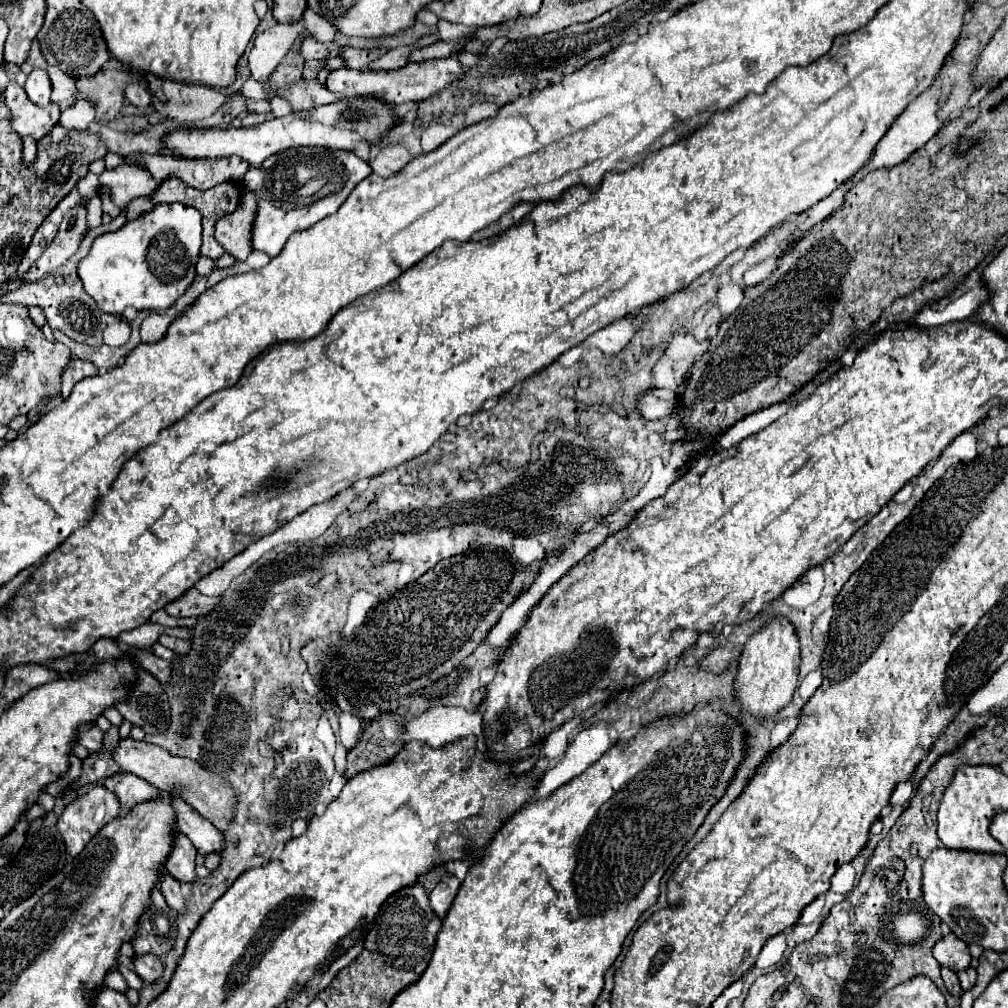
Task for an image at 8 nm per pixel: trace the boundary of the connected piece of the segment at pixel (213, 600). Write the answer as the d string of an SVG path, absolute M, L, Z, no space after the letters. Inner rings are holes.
M196 589L186 591L182 597L178 597L176 601L172 601L170 605L166 605L166 613L172 617L198 617L204 613L212 613L222 597L206 597L202 593L198 593Z

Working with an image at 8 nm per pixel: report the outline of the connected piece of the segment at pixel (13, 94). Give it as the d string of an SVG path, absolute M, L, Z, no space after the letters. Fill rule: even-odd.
M14 81L8 83L4 97L6 97L6 105L12 111L12 129L20 137L32 137L34 141L40 141L58 123L60 109L56 103L50 103L44 109L40 109L38 105L32 105L24 89Z

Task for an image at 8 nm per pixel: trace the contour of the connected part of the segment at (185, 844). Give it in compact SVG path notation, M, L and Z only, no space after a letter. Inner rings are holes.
M182 833L176 835L176 849L172 849L166 871L180 883L194 883L196 877L196 847Z

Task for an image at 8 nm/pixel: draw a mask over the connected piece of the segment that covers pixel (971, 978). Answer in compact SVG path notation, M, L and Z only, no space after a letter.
M968 967L964 971L958 971L958 979L962 983L962 991L968 991L968 989L972 989L972 985L976 981L976 971L972 967Z

